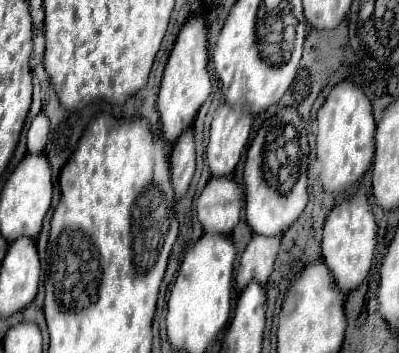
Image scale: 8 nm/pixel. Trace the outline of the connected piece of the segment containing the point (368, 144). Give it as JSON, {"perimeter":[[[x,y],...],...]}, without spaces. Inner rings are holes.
{"perimeter":[[[341,82],[331,90],[331,94],[327,96],[325,104],[317,114],[317,158],[323,164],[319,174],[323,188],[331,194],[347,194],[371,166],[373,154],[375,154],[375,118],[373,118],[371,102],[359,86],[351,82]]]}

